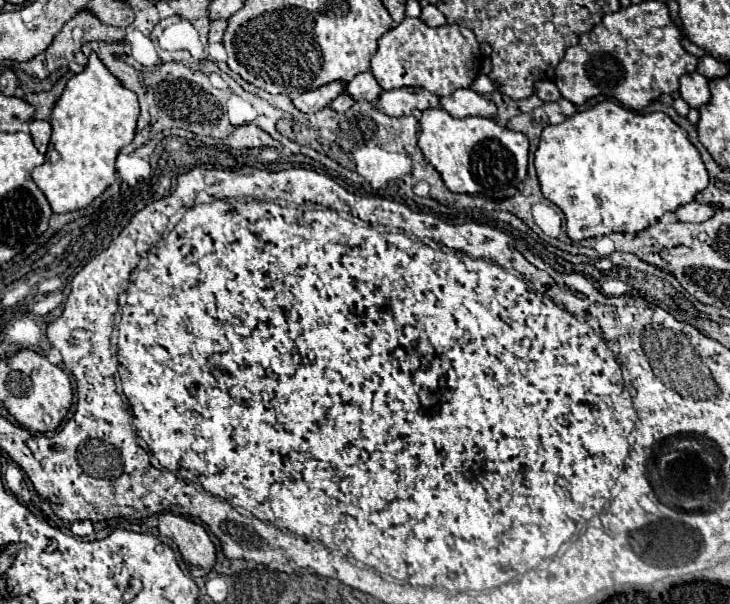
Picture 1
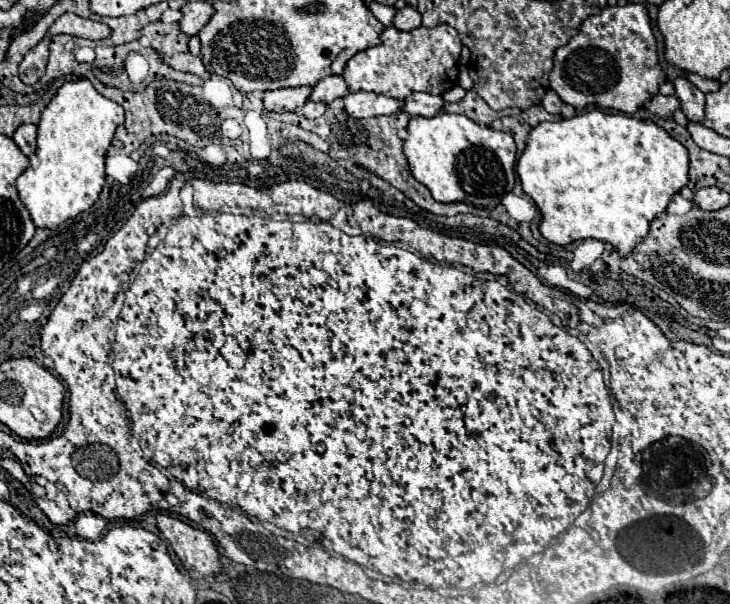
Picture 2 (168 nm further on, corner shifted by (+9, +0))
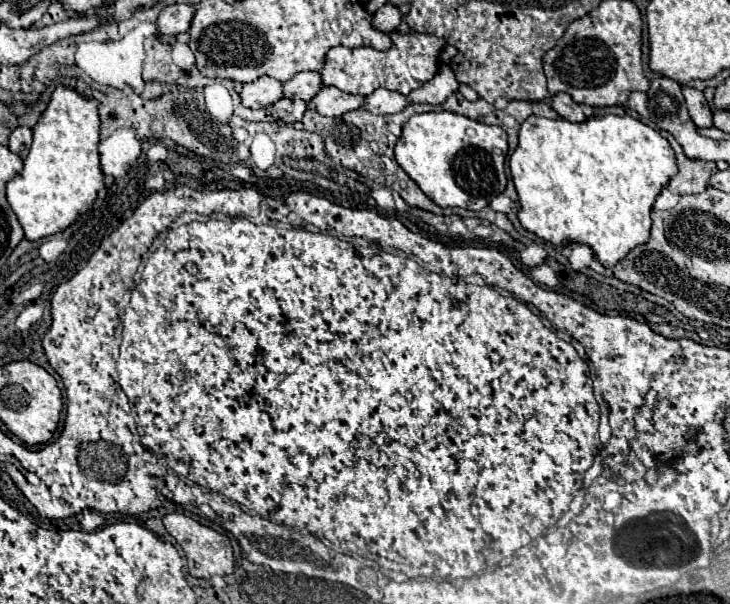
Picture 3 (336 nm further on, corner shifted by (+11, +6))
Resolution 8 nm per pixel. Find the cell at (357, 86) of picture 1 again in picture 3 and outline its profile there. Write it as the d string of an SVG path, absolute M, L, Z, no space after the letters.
M301 72L295 78L291 78L289 82L285 82L285 98L301 98L305 102L309 102L309 98L313 98L313 94L317 94L317 90L321 90L321 74L319 72Z

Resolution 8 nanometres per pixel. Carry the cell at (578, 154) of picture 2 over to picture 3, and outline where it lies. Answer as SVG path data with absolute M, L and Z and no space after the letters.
M529 116L519 130L519 146L509 158L509 168L519 194L523 228L557 246L565 246L565 242L589 244L599 262L609 268L649 238L651 208L669 178L677 174L677 160L671 144L633 116L589 116L585 122Z

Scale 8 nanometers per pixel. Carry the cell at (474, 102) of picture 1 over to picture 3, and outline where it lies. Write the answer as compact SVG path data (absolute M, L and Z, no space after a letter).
M379 88L365 98L363 108L373 114L395 114L407 106L409 106L409 100L405 94L395 92L395 90L387 90L387 88Z

